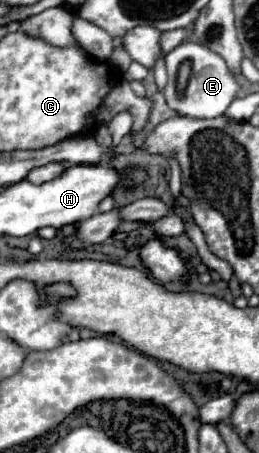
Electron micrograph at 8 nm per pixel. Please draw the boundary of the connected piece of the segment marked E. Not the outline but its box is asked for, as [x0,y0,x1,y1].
[163,42,239,118]

